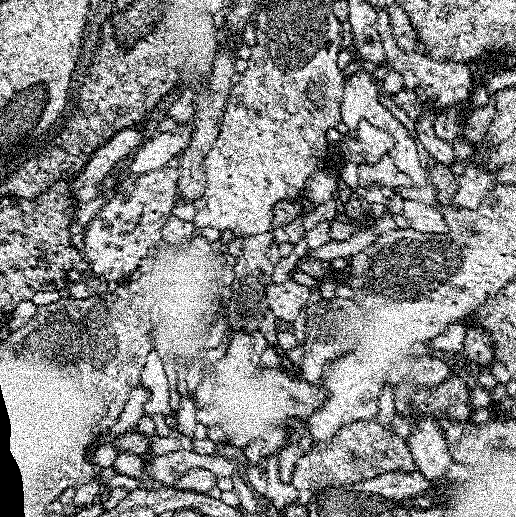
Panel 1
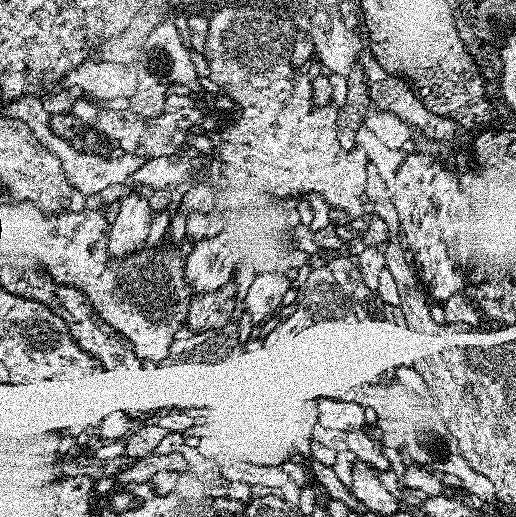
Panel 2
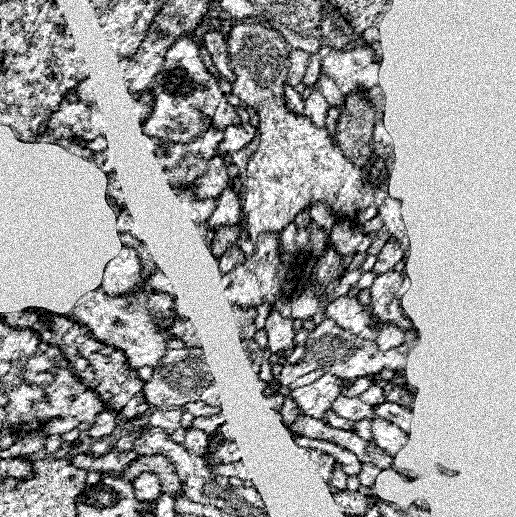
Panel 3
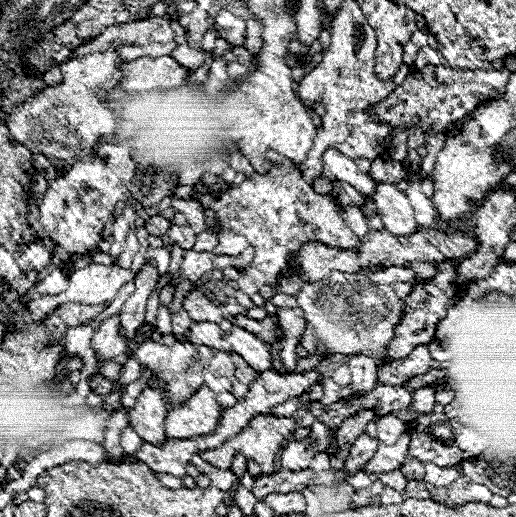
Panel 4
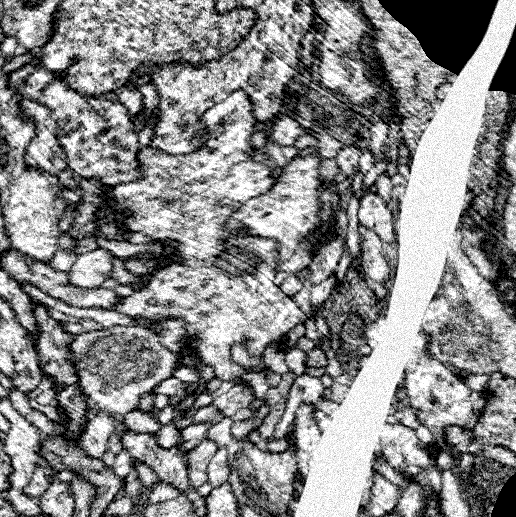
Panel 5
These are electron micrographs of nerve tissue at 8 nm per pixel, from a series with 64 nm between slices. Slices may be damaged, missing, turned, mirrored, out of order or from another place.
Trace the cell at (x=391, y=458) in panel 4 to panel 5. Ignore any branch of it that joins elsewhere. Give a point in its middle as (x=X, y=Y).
(x=23, y=441)

